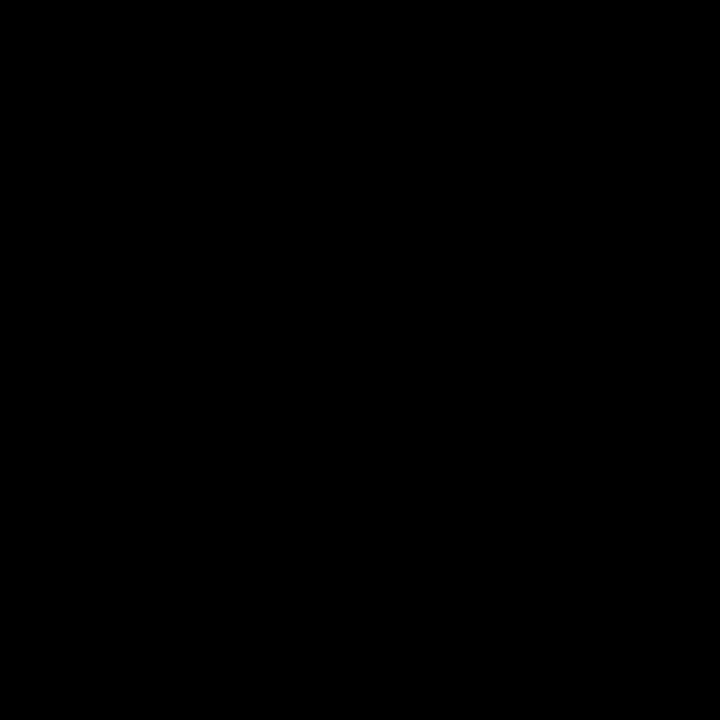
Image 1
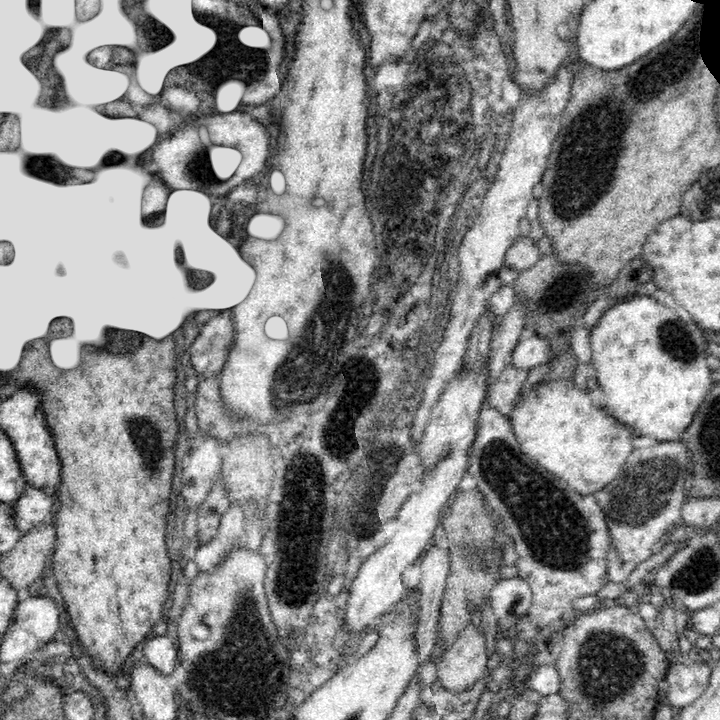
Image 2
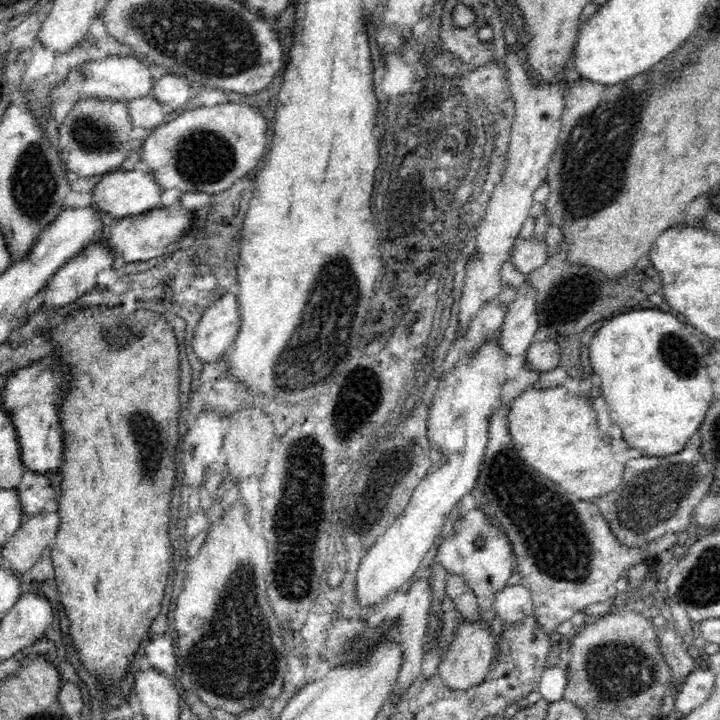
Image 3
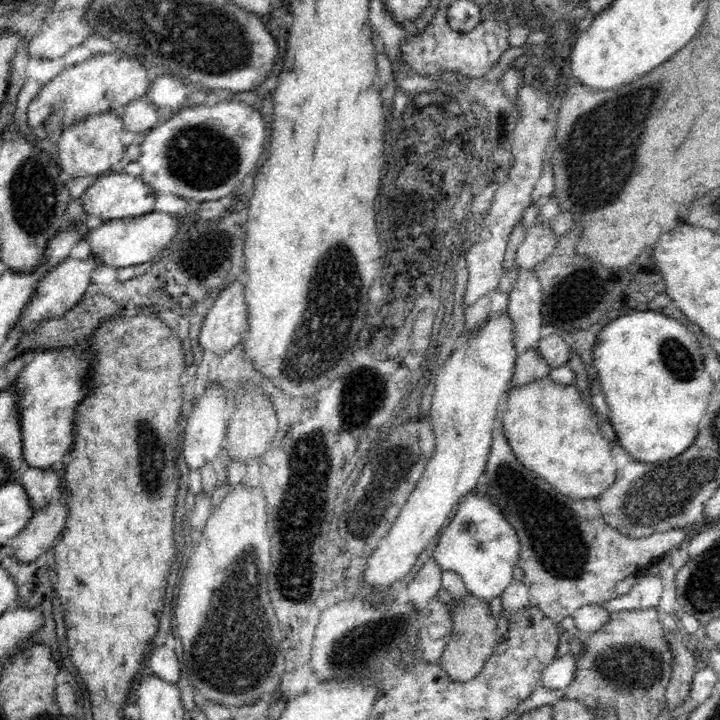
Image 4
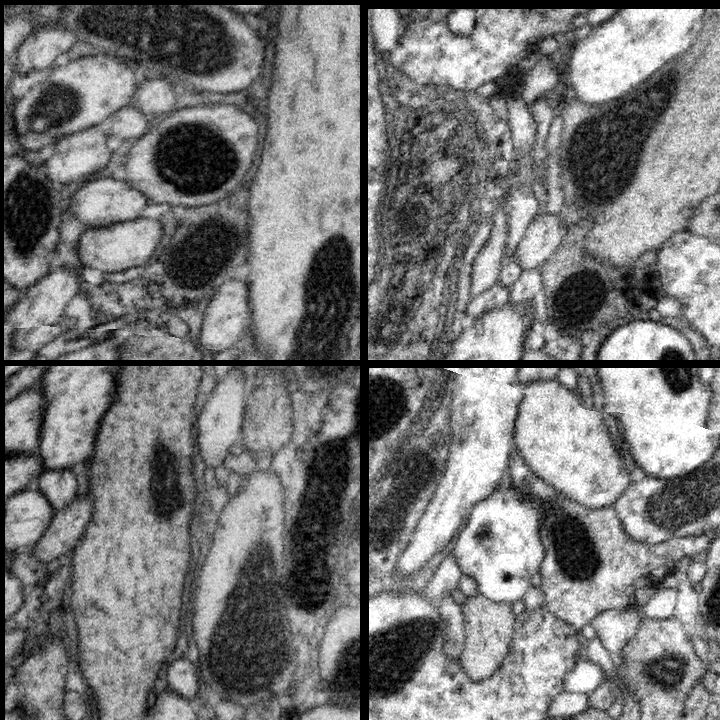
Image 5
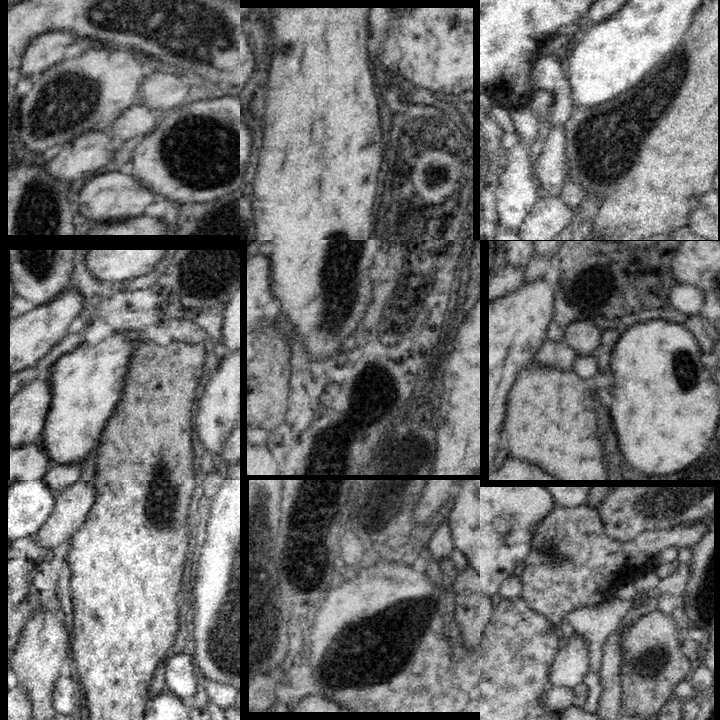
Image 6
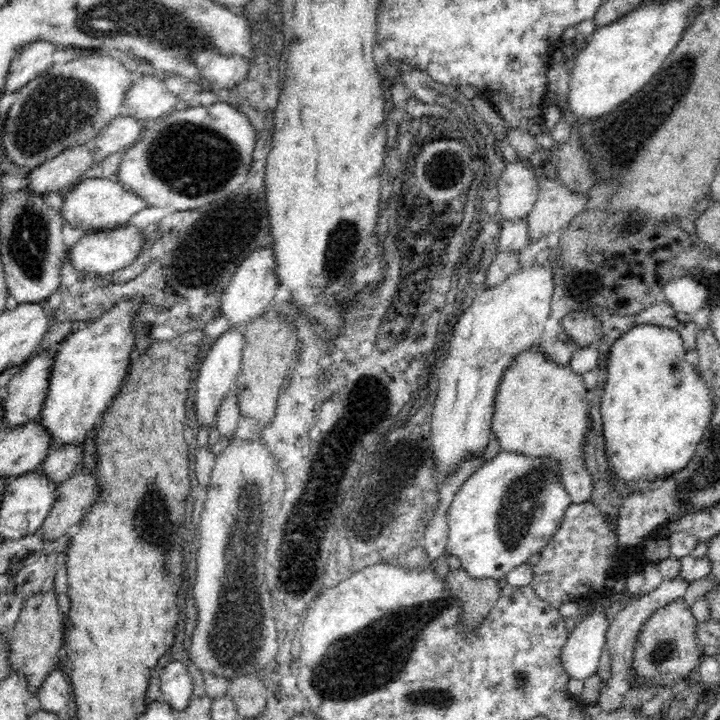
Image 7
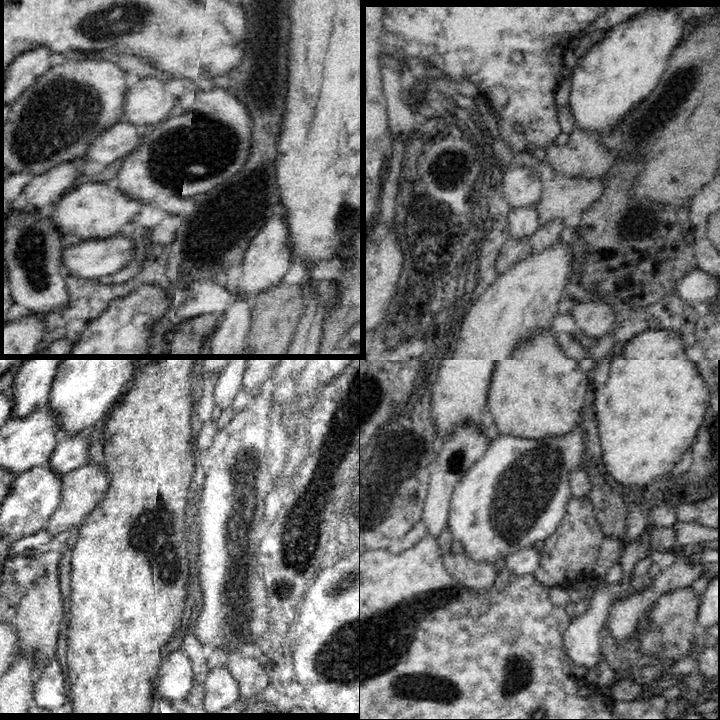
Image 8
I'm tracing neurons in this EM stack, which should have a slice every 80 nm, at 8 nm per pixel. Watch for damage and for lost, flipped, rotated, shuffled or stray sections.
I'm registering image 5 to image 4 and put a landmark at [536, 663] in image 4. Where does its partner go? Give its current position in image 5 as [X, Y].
[553, 672]

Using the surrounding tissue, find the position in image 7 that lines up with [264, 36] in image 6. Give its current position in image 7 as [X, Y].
[272, 29]

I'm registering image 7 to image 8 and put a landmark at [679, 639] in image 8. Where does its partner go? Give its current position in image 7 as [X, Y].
[681, 649]

